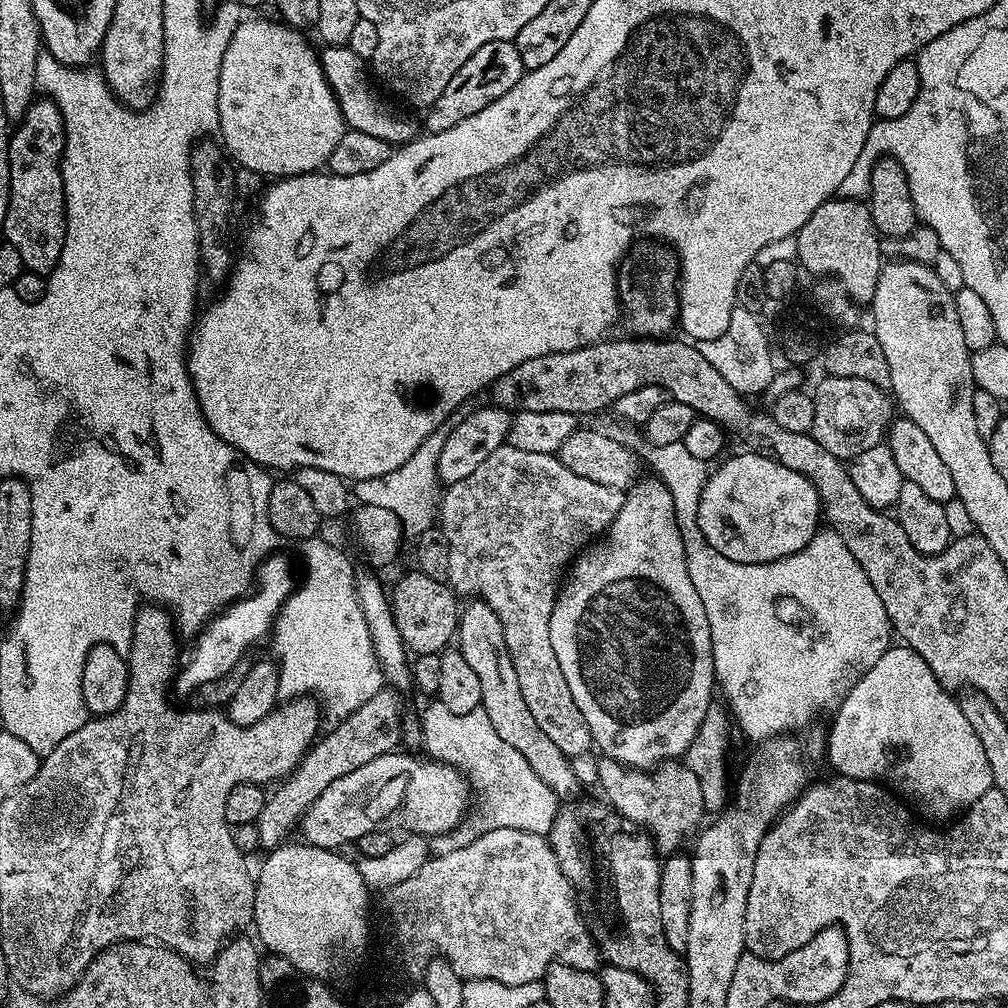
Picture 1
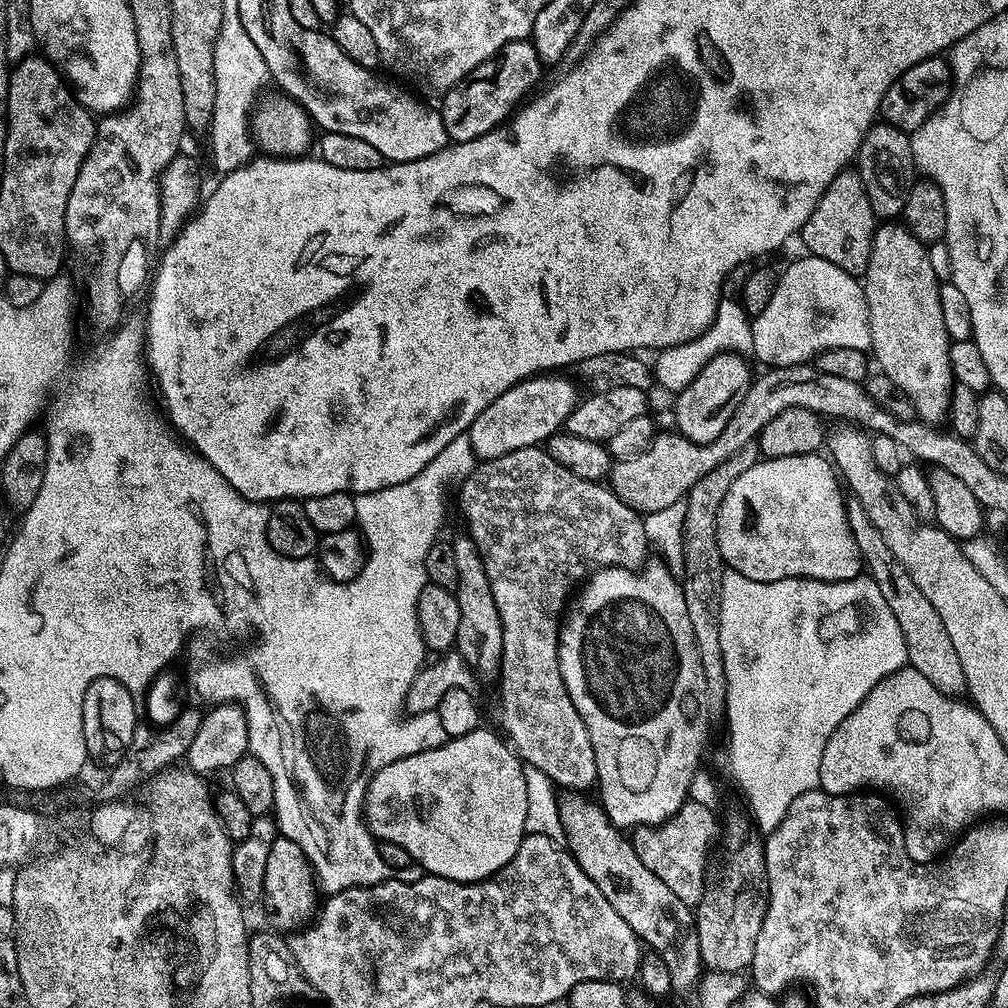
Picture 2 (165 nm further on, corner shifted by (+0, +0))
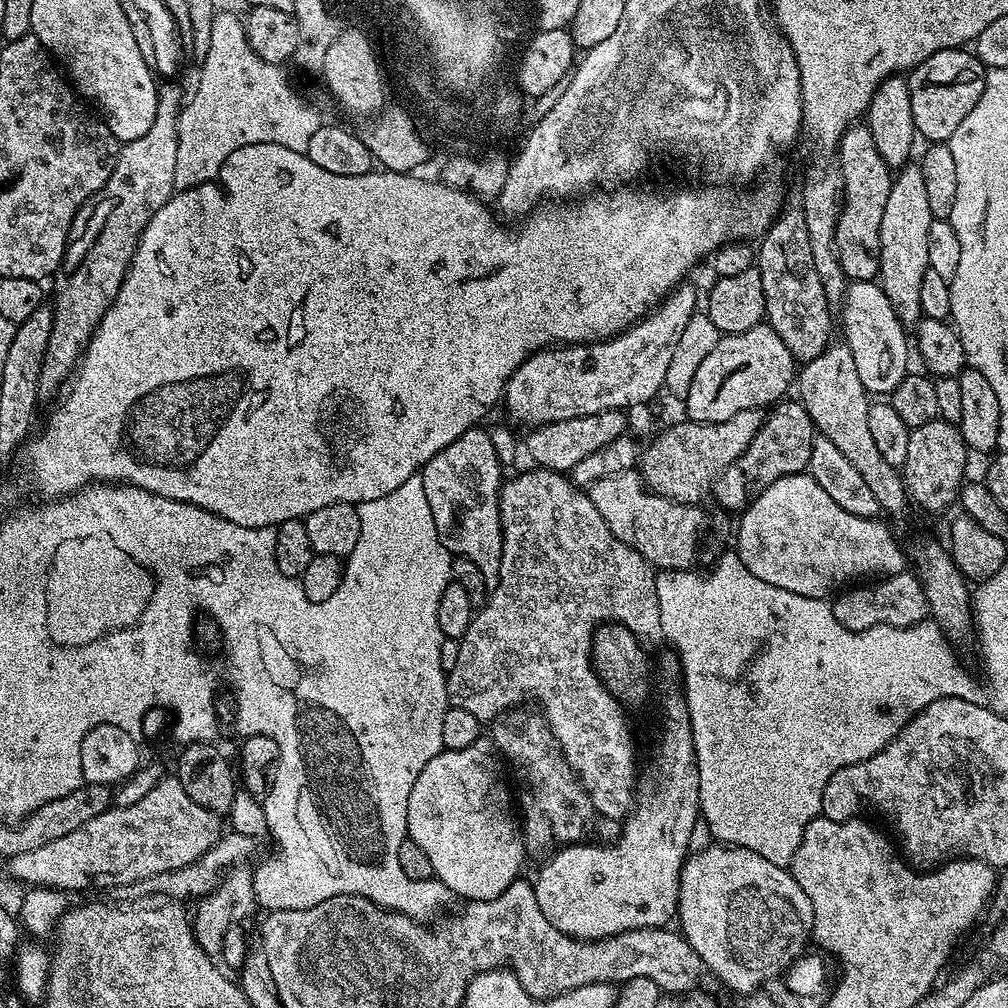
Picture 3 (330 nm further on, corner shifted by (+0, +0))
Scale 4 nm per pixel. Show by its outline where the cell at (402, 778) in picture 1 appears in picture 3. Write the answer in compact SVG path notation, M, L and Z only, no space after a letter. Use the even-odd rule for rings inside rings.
M481 738L466 750L445 750L430 758L410 790L408 839L422 846L430 866L434 866L435 879L464 902L492 901L502 894L521 875L528 852L502 770L495 744Z

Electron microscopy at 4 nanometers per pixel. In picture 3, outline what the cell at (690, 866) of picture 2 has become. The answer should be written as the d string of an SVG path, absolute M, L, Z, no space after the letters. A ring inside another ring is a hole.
M714 846L716 848L704 848L701 852L693 851L688 859L684 861L684 869L680 871L680 906L678 909L679 931L694 951L698 958L704 963L705 969L709 973L713 972L726 987L732 992L744 992L743 994L755 993L763 989L767 980L772 980L776 975L778 977L787 970L797 956L803 956L810 944L812 935L812 923L814 922L814 912L810 906L810 898L806 898L806 892L802 886L792 877L791 871L787 867L770 862L758 854L754 854L745 848L735 846Z

